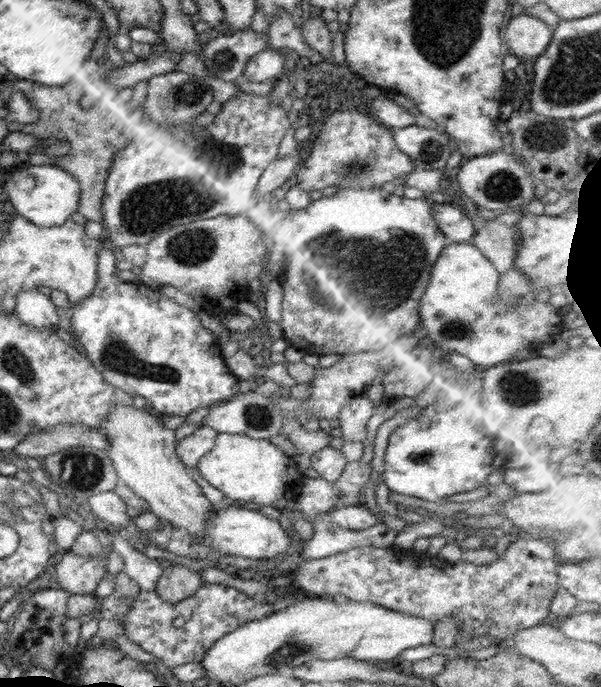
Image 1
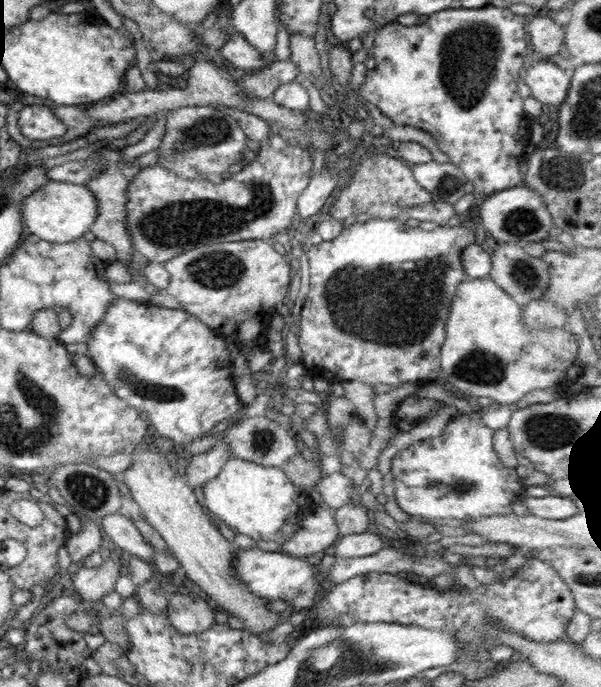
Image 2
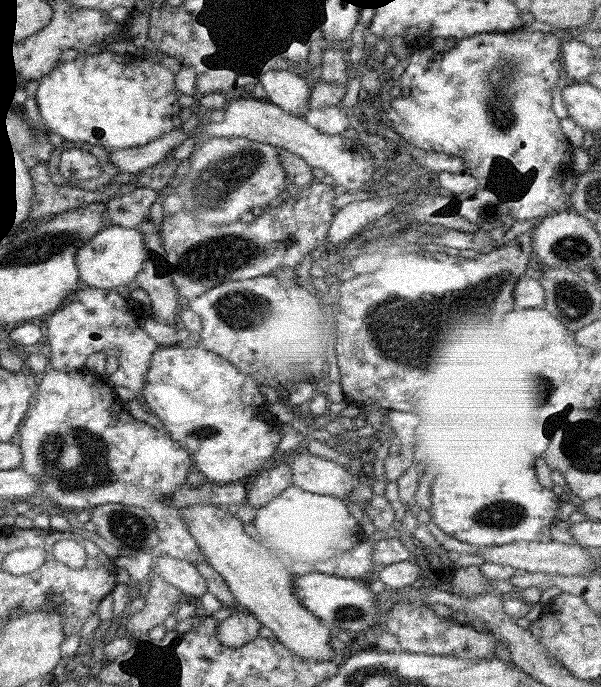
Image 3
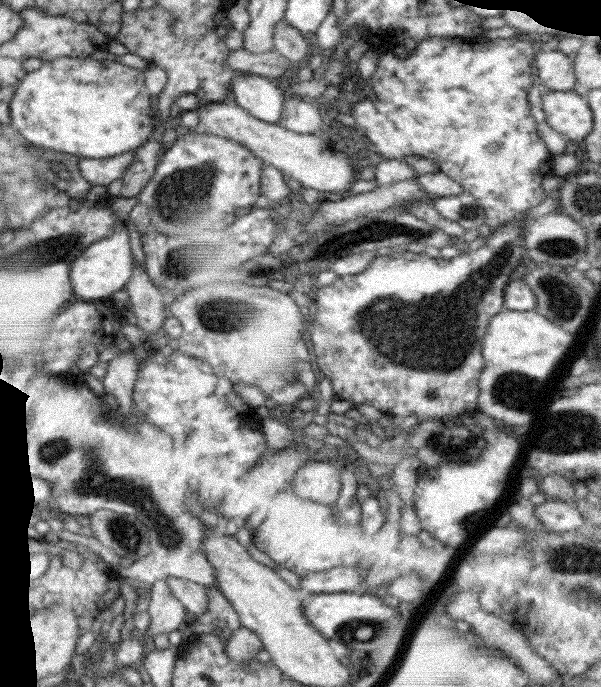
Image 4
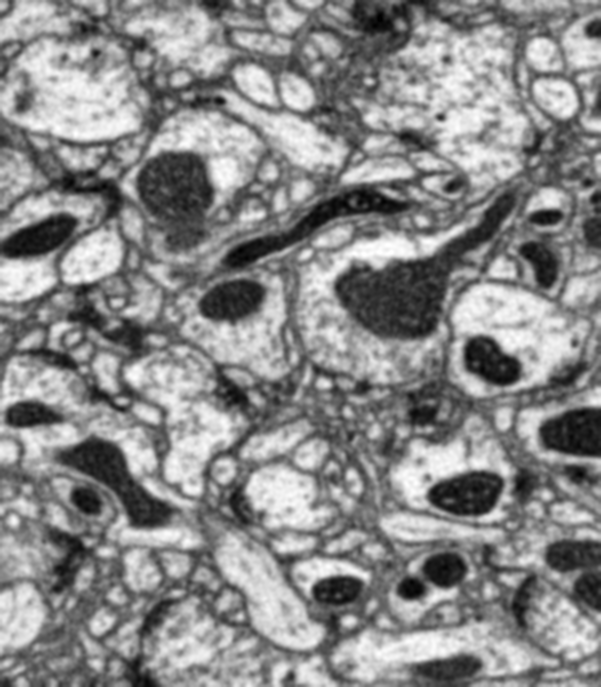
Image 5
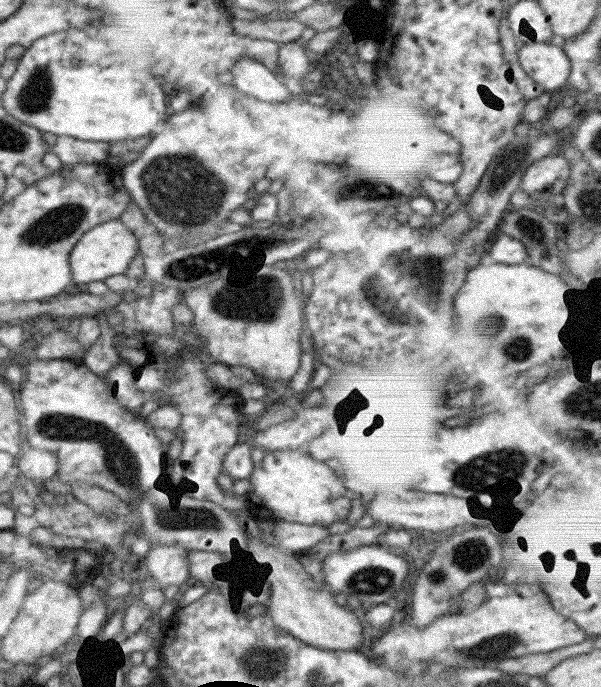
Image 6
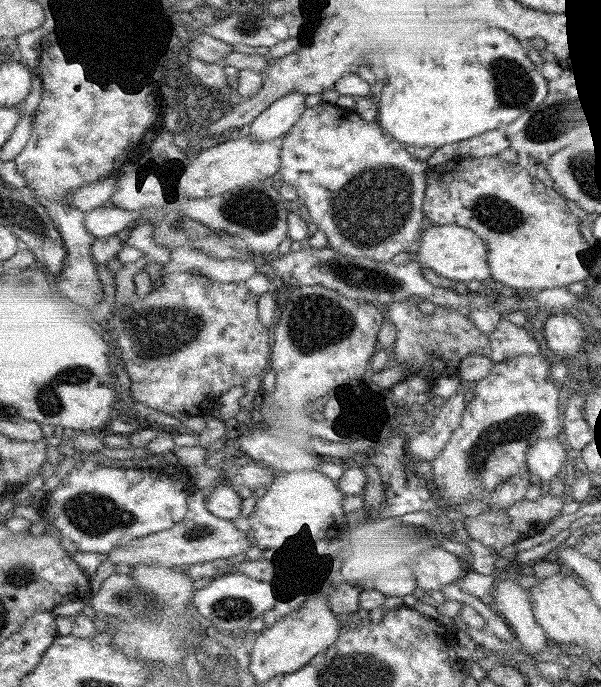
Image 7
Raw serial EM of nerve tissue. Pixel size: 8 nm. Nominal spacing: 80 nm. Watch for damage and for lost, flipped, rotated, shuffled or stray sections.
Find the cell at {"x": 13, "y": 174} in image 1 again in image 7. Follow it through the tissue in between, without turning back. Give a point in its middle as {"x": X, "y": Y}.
{"x": 456, "y": 254}

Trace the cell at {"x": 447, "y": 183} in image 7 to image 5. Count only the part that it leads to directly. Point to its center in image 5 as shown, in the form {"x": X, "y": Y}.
{"x": 13, "y": 266}

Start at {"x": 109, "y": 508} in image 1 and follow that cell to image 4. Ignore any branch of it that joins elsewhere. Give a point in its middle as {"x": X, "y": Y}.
{"x": 195, "y": 599}

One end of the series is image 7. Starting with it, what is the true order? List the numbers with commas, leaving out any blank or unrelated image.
7, 6, 5, 4, 3, 2, 1

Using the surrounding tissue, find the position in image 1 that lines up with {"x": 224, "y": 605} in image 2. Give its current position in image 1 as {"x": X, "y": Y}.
{"x": 215, "y": 563}

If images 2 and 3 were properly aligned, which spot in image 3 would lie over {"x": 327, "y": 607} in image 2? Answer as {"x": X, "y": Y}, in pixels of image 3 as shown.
{"x": 371, "y": 631}

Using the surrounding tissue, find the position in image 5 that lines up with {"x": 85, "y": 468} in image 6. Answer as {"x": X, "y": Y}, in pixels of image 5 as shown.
{"x": 58, "y": 454}

